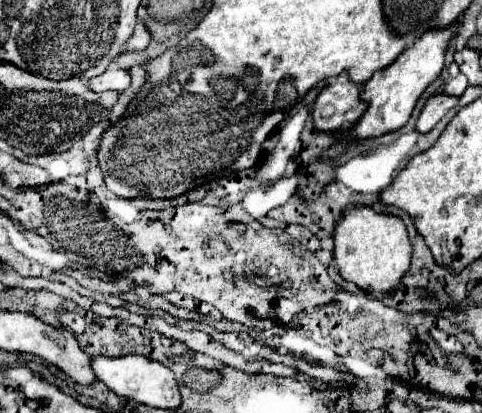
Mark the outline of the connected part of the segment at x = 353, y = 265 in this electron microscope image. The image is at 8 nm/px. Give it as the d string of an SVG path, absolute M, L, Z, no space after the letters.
M354 206L352 210L346 210L342 214L342 218L336 222L332 238L334 238L334 262L338 266L340 276L346 282L352 282L356 288L360 288L368 294L386 294L386 292L396 290L398 284L400 284L400 278L410 268L412 246L410 246L410 240L408 240L406 226L398 216L378 214L370 206Z

